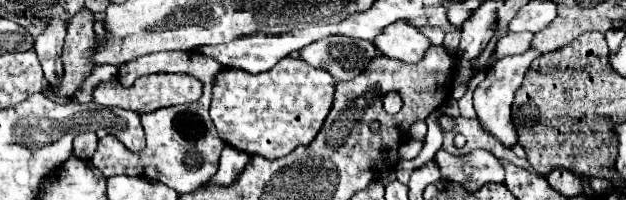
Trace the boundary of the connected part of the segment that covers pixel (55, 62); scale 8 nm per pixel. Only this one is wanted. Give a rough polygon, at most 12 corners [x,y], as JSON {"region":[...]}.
{"region":[[53,21],[37,39],[45,79],[51,85],[63,75],[61,49],[67,21]]}

